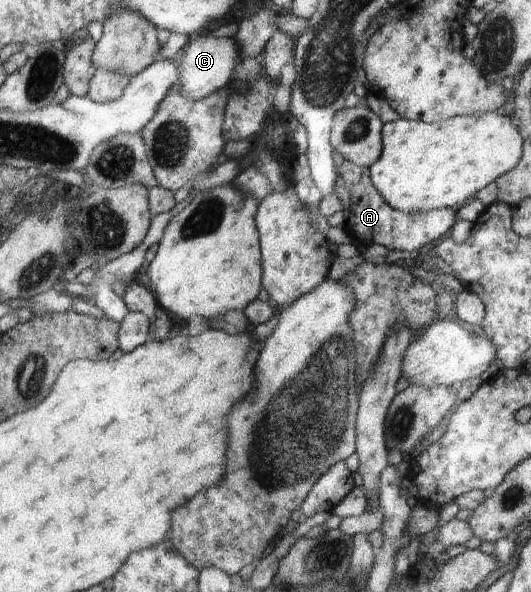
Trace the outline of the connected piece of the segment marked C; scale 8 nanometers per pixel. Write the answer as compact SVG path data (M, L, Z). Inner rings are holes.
M210 34L196 37L194 41L187 41L188 45L184 49L184 57L178 59L180 65L180 92L190 101L202 100L210 96L210 93L220 91L232 81L232 75L240 63L240 53L236 47L235 39L226 37L212 37Z

